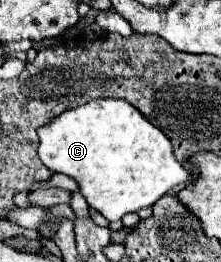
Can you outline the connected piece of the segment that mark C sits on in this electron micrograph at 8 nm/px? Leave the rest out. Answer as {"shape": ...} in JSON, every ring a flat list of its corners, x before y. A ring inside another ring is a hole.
{"shape":[[96,99,82,107,68,109,62,115,54,117,48,125,38,129,40,145,38,157,52,173,64,173,72,177,86,203,102,213,108,221,118,221,126,213,134,213,142,207,152,207,168,189,184,187,190,181,190,175,176,161,172,153,172,143,168,137,156,129,150,121,142,117,142,113,128,105,124,99]]}

